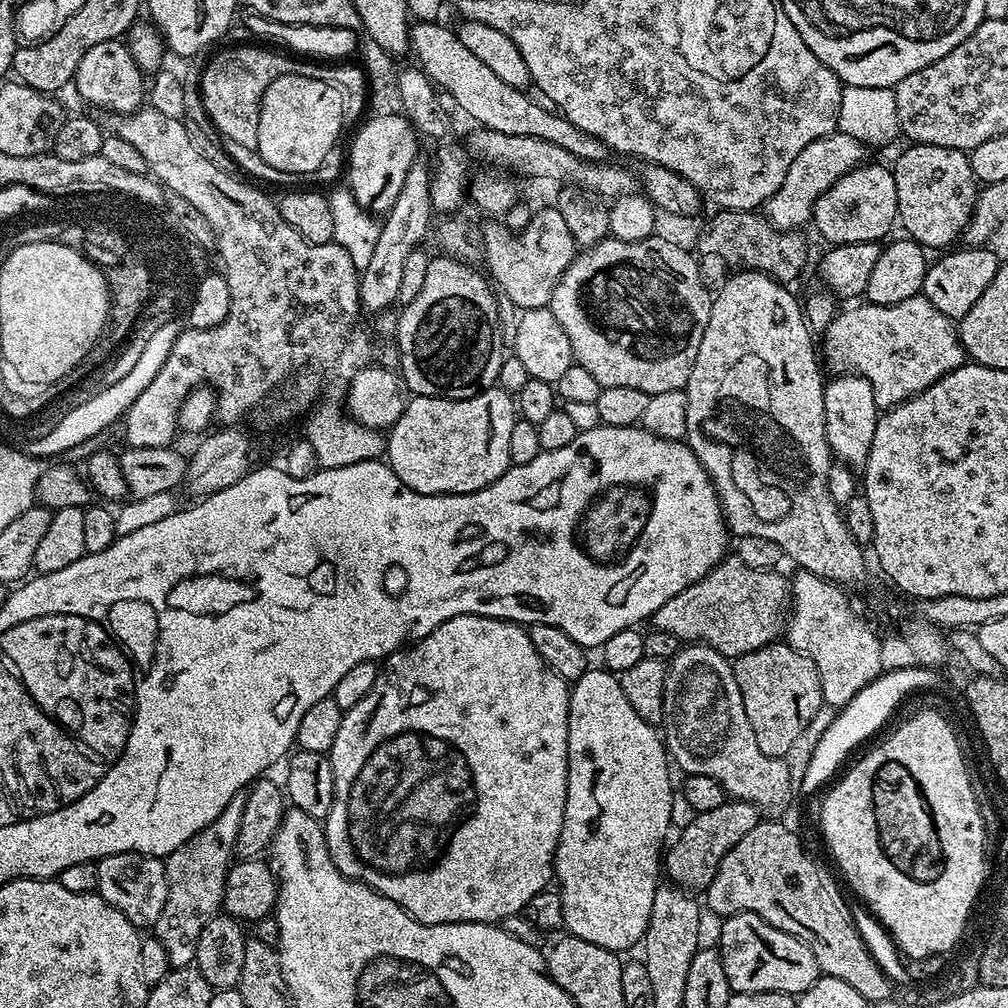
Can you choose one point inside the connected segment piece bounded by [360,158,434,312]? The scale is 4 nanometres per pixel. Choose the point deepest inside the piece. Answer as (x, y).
(402, 230)

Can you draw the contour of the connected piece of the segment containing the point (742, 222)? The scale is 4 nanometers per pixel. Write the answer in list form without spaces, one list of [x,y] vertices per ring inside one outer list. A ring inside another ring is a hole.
[[[720,210],[717,216],[700,232],[700,248],[708,256],[717,256],[732,270],[742,272],[761,272],[770,278],[779,280],[788,286],[800,276],[800,271],[808,264],[808,244],[804,241],[804,232],[793,230],[787,232],[776,228],[767,216],[759,211],[734,212]]]

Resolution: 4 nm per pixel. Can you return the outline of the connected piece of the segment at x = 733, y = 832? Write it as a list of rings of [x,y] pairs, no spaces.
[[[725,799],[722,806],[714,810],[698,812],[685,828],[679,829],[676,841],[667,845],[662,856],[662,868],[667,879],[677,888],[685,890],[707,890],[714,874],[718,874],[718,866],[722,866],[722,858],[743,836],[750,834],[756,824],[761,823],[761,809],[755,808],[745,800]]]

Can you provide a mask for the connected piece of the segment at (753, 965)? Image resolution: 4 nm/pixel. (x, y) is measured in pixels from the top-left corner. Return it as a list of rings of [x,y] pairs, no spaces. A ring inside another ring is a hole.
[[[739,912],[727,917],[720,928],[718,951],[733,992],[785,992],[799,997],[822,973],[814,954],[798,938],[770,926],[758,914]]]

